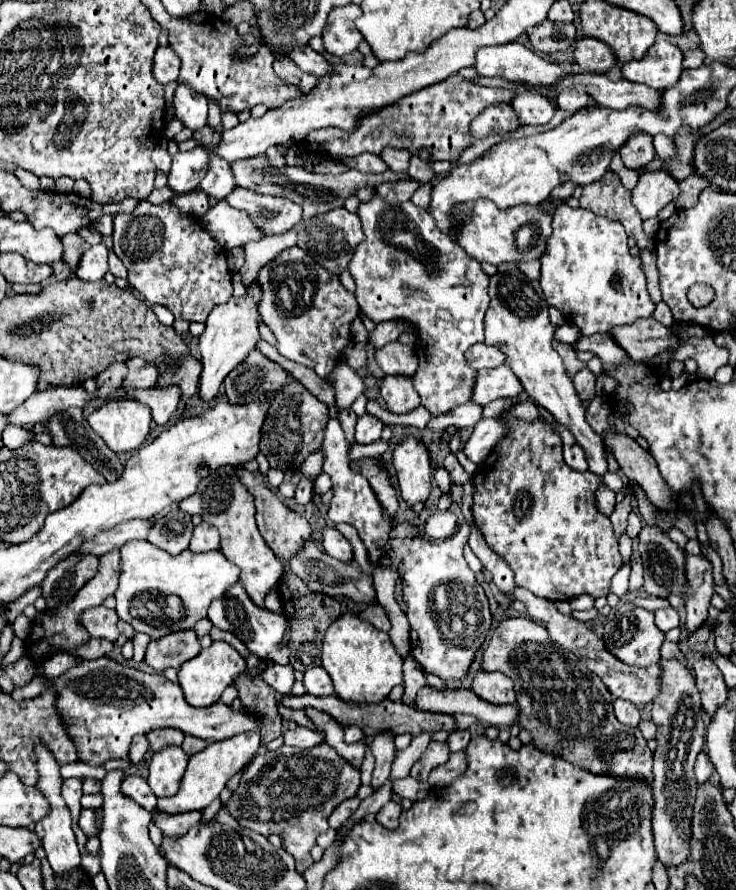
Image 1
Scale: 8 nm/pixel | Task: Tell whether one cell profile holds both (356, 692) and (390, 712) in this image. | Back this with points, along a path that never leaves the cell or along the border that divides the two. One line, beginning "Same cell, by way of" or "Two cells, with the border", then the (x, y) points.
Two cells, with the border (334, 694), (342, 702), (347, 702), (354, 706), (372, 706), (376, 705), (377, 703), (384, 702), (384, 700), (387, 698)

